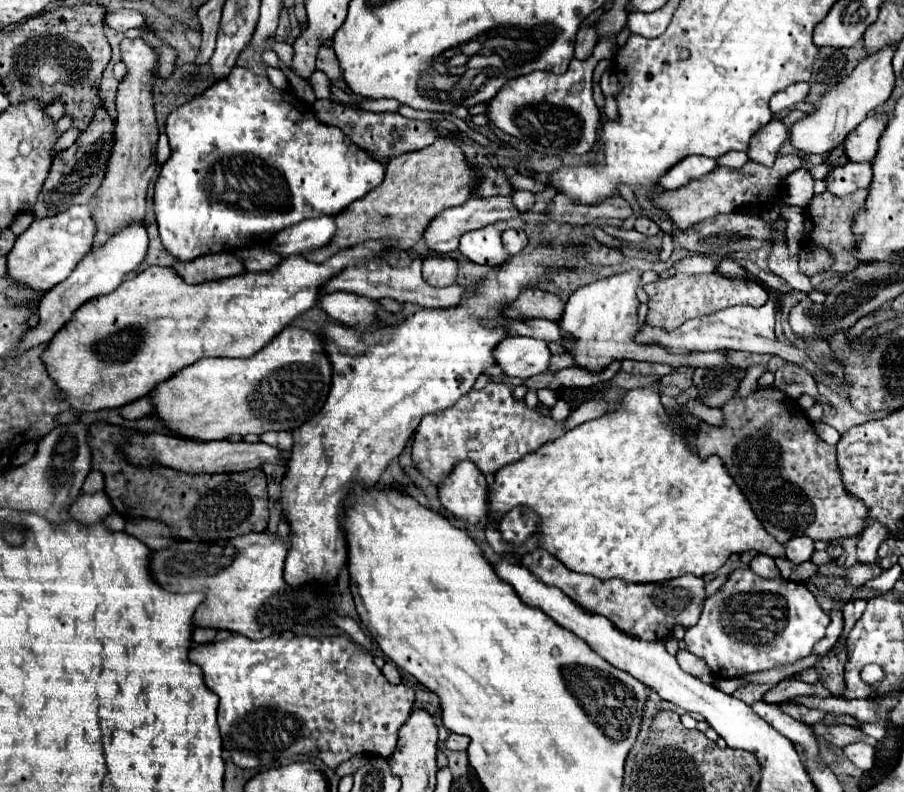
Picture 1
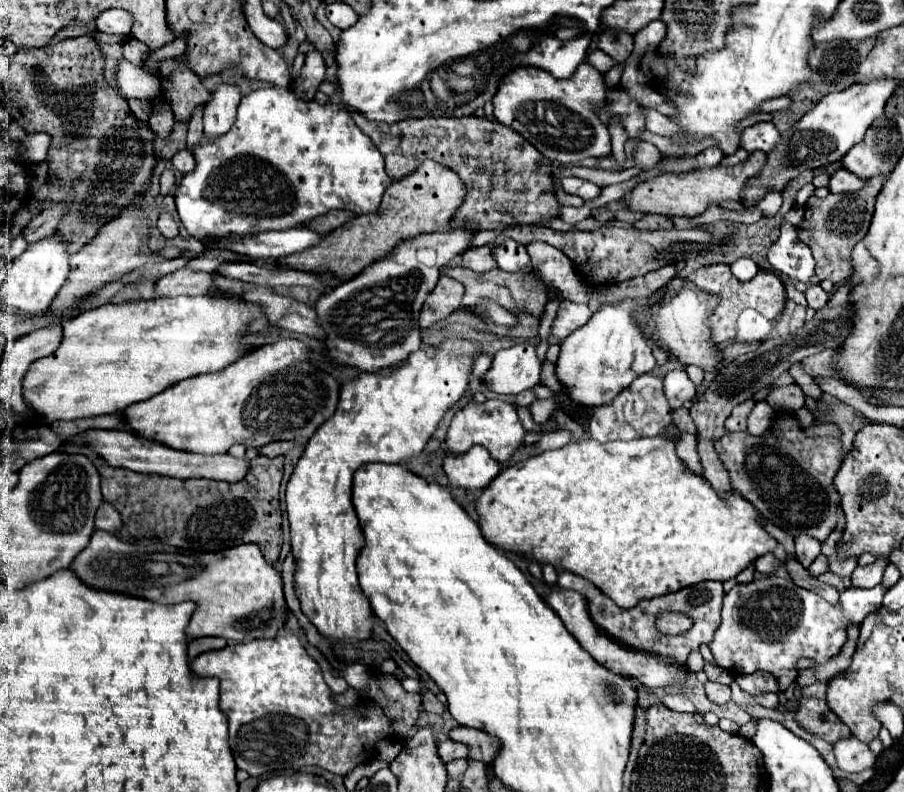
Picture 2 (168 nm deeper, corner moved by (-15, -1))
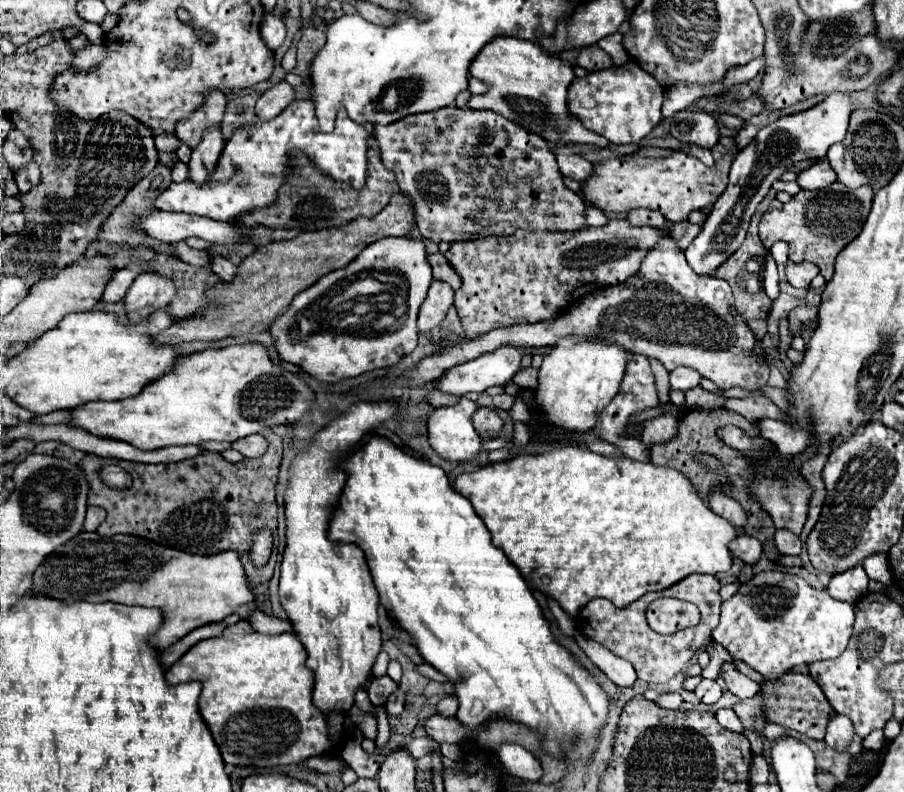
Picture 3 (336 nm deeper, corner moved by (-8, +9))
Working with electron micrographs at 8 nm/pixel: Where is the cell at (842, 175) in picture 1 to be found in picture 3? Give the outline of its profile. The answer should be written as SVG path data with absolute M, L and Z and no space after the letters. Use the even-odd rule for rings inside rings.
M820 160L820 162L812 164L810 168L802 170L798 174L796 182L802 190L820 190L820 188L836 182L836 174L832 172L828 160Z

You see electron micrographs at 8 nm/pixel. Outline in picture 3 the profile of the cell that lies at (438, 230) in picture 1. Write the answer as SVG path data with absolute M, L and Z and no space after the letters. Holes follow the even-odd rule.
M384 238L384 240L378 240L376 244L370 244L368 248L364 248L364 252L360 252L356 260L352 260L352 264L336 272L328 272L324 278L316 280L308 290L302 290L300 296L292 300L288 310L272 320L268 330L272 334L278 358L282 362L300 366L306 374L326 384L334 384L336 380L344 380L344 378L354 378L368 370L392 366L402 356L410 354L416 348L416 340L418 340L416 316L418 316L418 308L426 300L430 282L432 282L432 270L428 268L426 250L420 240ZM354 276L368 276L368 278L380 280L384 284L384 292L374 296L358 294L354 298L344 298L342 294L348 288L346 280L352 280ZM370 312L374 312L376 318L364 320L364 316Z

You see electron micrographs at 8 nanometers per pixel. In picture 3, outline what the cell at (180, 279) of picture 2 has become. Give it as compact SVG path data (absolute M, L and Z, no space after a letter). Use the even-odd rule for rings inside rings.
M154 272L140 274L124 296L126 318L136 324L146 320L152 312L164 308L168 300L174 296L174 284L164 280L164 276L156 276Z

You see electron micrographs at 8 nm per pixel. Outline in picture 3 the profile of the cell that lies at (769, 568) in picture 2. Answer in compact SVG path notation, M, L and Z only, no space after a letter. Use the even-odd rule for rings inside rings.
M738 534L728 544L728 550L734 558L740 558L744 564L756 564L762 554L762 544L760 544L760 540L752 538L748 534Z

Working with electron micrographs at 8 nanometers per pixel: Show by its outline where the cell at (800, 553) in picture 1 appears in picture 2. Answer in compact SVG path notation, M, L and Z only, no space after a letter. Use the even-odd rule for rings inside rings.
M801 534L795 538L795 552L797 552L797 560L805 568L809 568L813 564L813 560L821 554L821 542L807 534Z

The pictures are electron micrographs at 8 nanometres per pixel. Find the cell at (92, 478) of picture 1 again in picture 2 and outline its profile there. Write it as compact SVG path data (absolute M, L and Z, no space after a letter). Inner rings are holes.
M103 502L97 510L95 526L101 530L107 530L107 532L117 532L123 526L123 518L121 518L121 514L115 512L113 504L109 506L109 502Z

